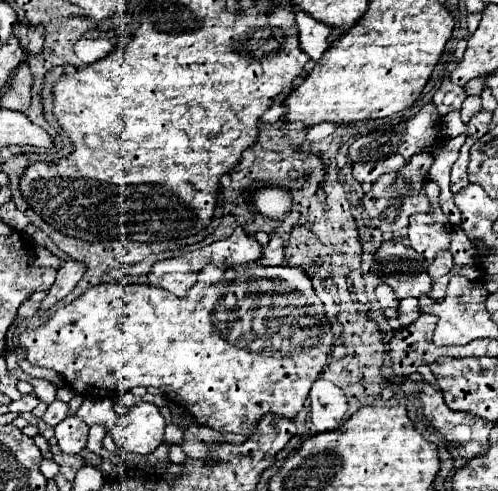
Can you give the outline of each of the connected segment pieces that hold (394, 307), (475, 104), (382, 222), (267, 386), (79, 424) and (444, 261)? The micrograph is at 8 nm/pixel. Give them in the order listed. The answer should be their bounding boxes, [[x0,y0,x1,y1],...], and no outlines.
[[376,283,398,318],[462,96,482,124],[362,152,434,232],[20,264,336,436],[54,416,88,454],[428,252,452,278]]

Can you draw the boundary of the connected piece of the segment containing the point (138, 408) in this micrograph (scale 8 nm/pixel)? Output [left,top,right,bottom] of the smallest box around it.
[110,400,166,454]

